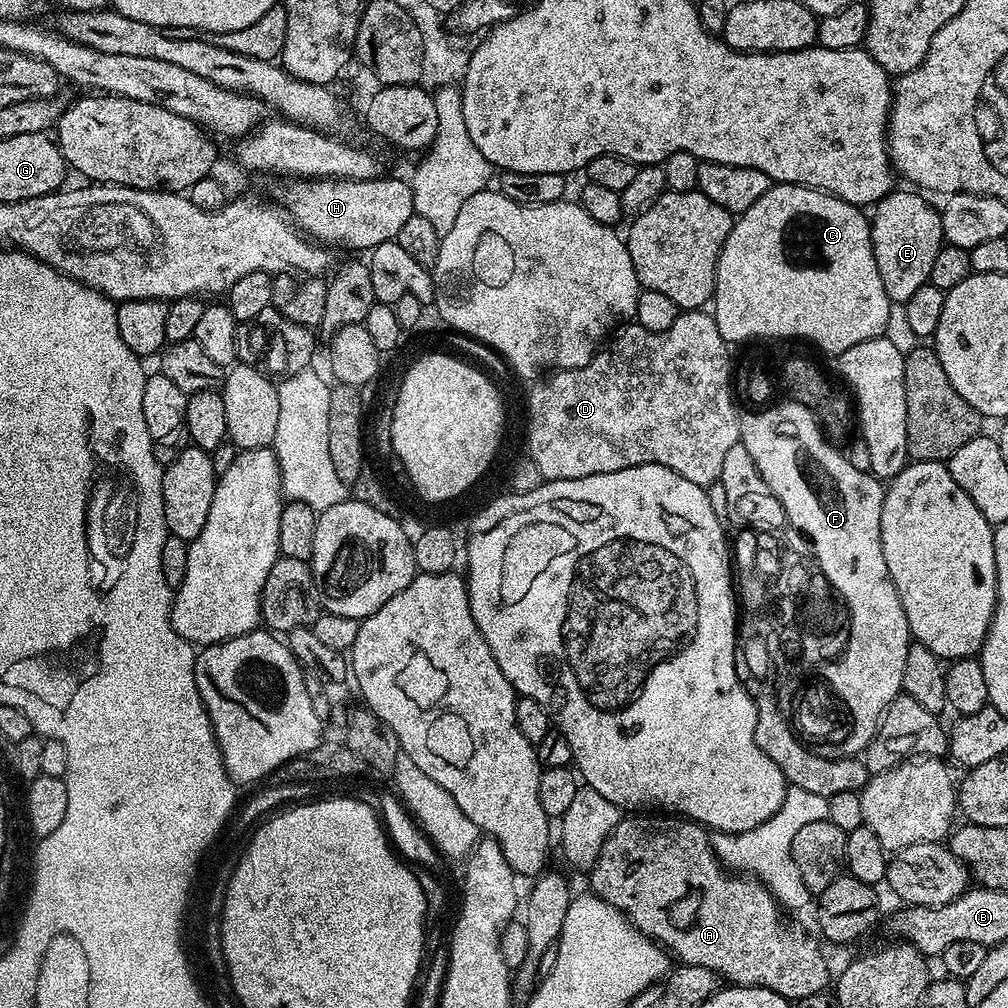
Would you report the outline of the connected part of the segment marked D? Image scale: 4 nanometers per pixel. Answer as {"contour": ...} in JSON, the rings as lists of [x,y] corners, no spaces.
{"contour":[[[704,310],[681,311],[674,326],[670,326],[670,330],[661,332],[651,332],[643,328],[641,324],[629,323],[611,337],[612,345],[610,345],[610,340],[607,346],[601,347],[597,351],[590,362],[586,362],[586,366],[553,371],[531,385],[533,388],[532,393],[528,396],[528,450],[526,452],[538,464],[544,480],[590,478],[594,474],[610,474],[623,468],[657,464],[682,474],[682,478],[686,478],[686,482],[707,486],[719,481],[722,474],[722,462],[725,461],[730,446],[740,443],[740,414],[736,412],[737,403],[732,394],[730,345],[722,338],[722,334],[718,334],[715,315],[708,313],[707,316],[706,313],[707,311]]]}

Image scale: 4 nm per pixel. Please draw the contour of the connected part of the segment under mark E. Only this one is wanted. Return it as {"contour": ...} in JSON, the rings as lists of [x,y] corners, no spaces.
{"contour":[[[893,190],[874,205],[870,223],[872,225],[872,245],[874,262],[878,262],[878,274],[882,274],[882,286],[893,304],[904,305],[918,290],[918,286],[928,283],[934,258],[946,241],[940,212],[932,209],[919,191],[899,192]]]}

